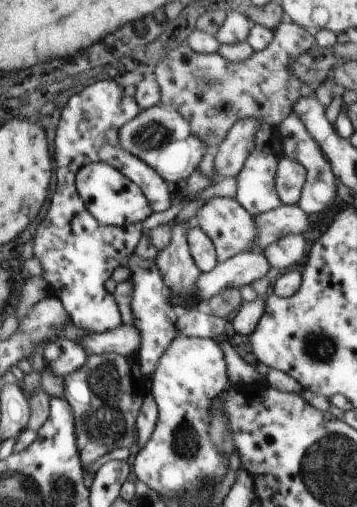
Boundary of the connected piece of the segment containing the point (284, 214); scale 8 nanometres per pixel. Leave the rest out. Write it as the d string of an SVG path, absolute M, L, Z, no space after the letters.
M280 204L273 210L253 216L253 224L255 224L255 232L257 232L257 236L255 236L255 240L253 240L253 248L251 248L251 251L262 252L266 246L271 244L271 242L279 240L279 238L285 236L285 234L307 234L307 232L313 228L313 224L307 222L307 215L297 205Z

